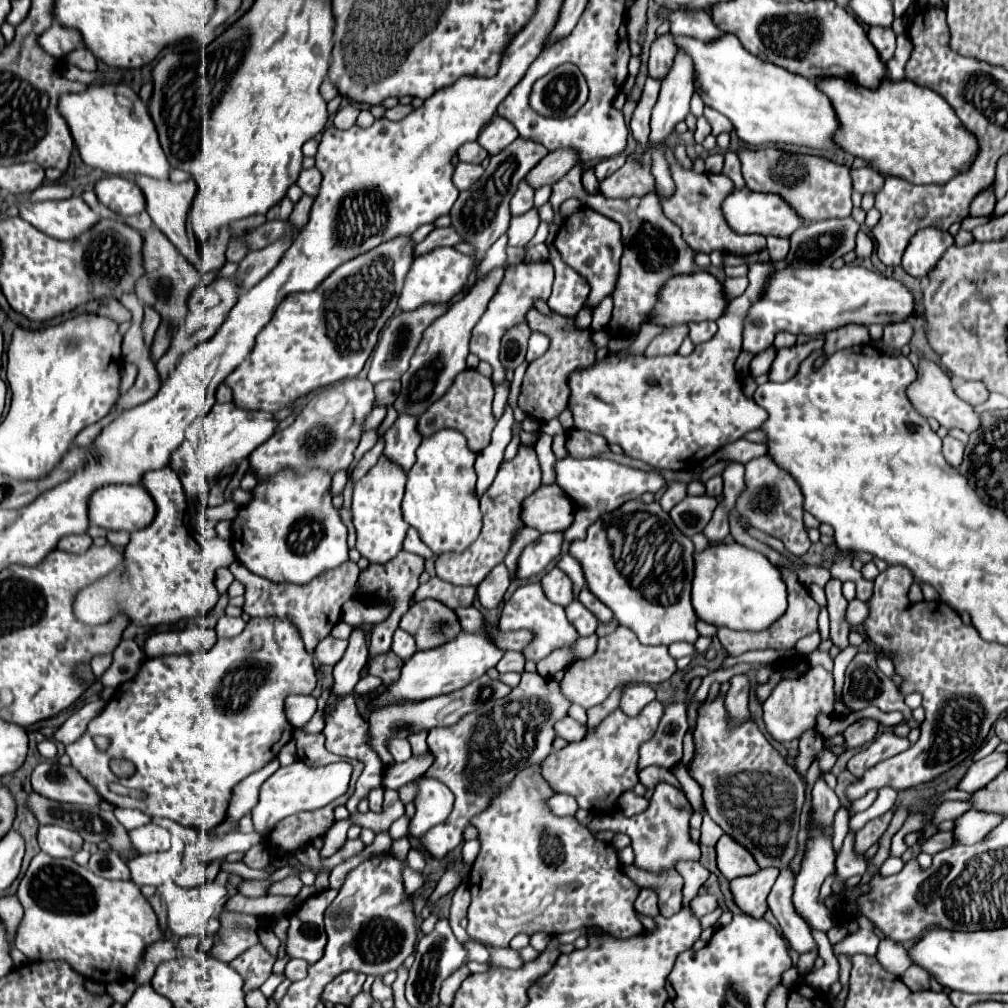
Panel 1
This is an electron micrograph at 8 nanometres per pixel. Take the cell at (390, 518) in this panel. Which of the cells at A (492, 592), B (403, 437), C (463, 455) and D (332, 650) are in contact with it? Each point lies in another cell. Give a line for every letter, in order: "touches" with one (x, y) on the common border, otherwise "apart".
A: apart
B: touches (394, 463)
C: touches (401, 503)
D: apart

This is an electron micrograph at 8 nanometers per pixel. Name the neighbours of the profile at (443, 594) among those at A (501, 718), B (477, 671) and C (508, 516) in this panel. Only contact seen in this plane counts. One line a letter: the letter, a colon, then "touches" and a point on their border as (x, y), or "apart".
A: apart
B: apart
C: touches (463, 585)

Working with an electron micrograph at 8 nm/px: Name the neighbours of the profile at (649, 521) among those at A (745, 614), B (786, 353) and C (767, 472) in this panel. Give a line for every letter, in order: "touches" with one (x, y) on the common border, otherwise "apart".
A: touches (690, 589)
B: apart
C: apart

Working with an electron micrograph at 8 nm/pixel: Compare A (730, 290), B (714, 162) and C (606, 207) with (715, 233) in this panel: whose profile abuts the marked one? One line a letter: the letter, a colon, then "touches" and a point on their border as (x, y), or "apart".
A: apart
B: touches (713, 173)
C: touches (677, 226)

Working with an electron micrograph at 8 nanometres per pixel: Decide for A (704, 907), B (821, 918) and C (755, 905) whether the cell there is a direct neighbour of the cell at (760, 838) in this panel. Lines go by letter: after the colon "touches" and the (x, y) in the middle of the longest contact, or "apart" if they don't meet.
A: apart
B: touches (795, 909)
C: touches (773, 883)

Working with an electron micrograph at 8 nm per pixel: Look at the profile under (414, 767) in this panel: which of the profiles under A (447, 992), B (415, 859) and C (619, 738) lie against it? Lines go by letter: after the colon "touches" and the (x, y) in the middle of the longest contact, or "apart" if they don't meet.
A: apart
B: apart
C: apart

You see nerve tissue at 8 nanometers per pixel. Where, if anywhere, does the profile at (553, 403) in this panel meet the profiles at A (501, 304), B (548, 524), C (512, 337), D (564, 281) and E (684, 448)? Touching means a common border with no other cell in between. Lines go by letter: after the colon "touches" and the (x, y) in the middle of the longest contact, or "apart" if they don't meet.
A: touches (527, 313)
B: apart
C: touches (529, 326)
D: touches (561, 314)
E: touches (569, 375)

